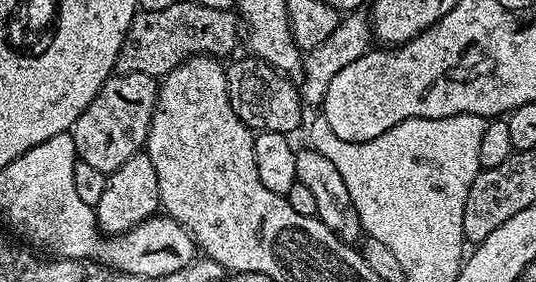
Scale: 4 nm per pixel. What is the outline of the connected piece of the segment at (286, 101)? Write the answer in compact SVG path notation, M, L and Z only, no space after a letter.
M233 58L226 67L226 93L234 113L253 133L269 131L288 135L300 127L304 119L305 104L300 98L297 84L289 76L281 75L261 59Z

